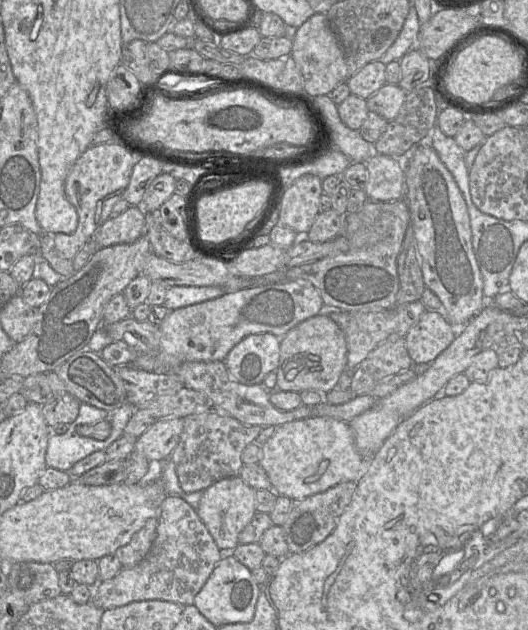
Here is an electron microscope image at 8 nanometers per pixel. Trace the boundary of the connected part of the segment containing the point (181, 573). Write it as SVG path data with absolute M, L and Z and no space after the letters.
M168 495L161 505L156 537L147 556L133 567L123 567L114 578L99 581L94 587L92 602L104 611L147 600L194 605L195 596L222 557L222 551L197 511L183 498Z

